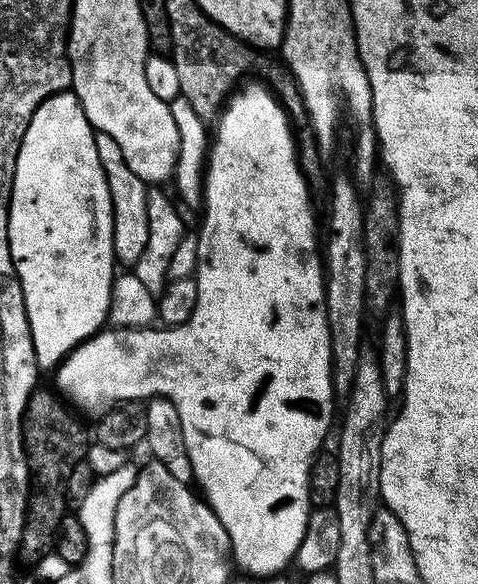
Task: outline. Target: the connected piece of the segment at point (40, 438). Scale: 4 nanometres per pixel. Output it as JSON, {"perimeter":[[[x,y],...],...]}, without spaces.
{"perimeter":[[[42,385],[35,386],[26,402],[26,412],[22,415],[22,444],[30,488],[26,496],[26,513],[22,517],[22,533],[18,536],[16,555],[27,565],[33,565],[51,554],[56,529],[60,521],[67,518],[66,483],[72,473],[76,473],[76,469],[85,464],[88,450],[85,429],[70,416],[71,408],[65,402],[58,403],[59,396],[53,390],[50,391],[45,391]]]}

